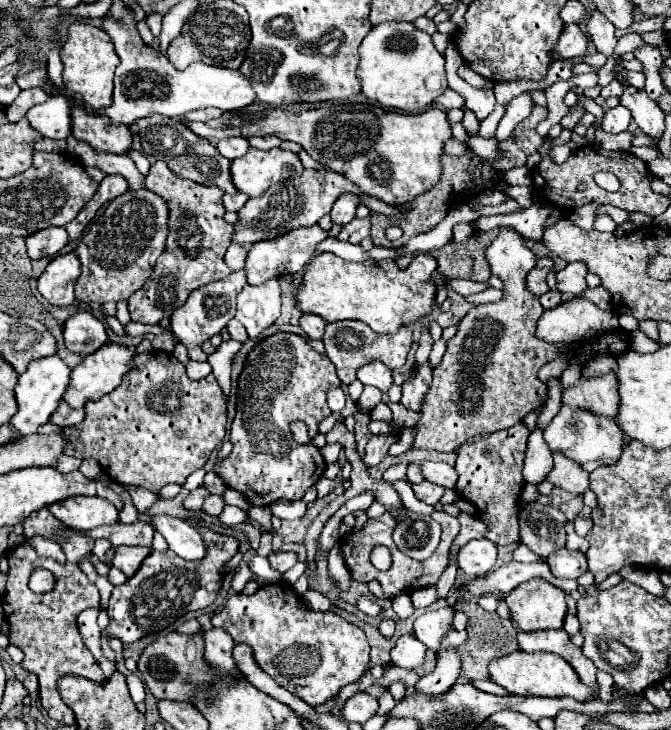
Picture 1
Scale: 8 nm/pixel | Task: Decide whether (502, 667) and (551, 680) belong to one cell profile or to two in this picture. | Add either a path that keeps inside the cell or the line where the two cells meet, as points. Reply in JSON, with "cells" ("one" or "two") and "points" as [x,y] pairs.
{"cells":"one","points":[[527,674]]}

